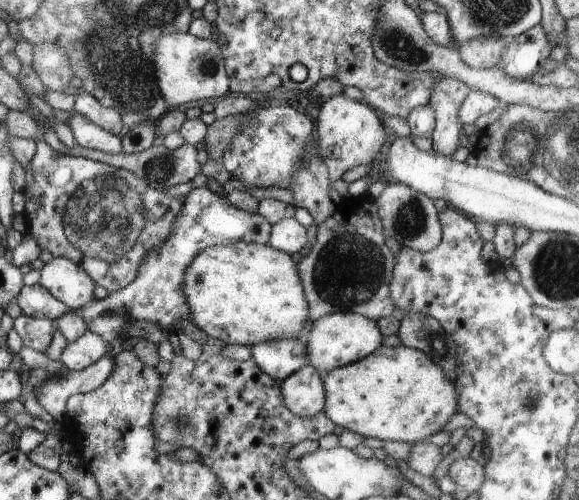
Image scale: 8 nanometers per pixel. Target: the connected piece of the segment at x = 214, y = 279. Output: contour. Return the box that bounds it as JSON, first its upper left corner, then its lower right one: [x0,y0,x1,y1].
[182,241,308,348]

